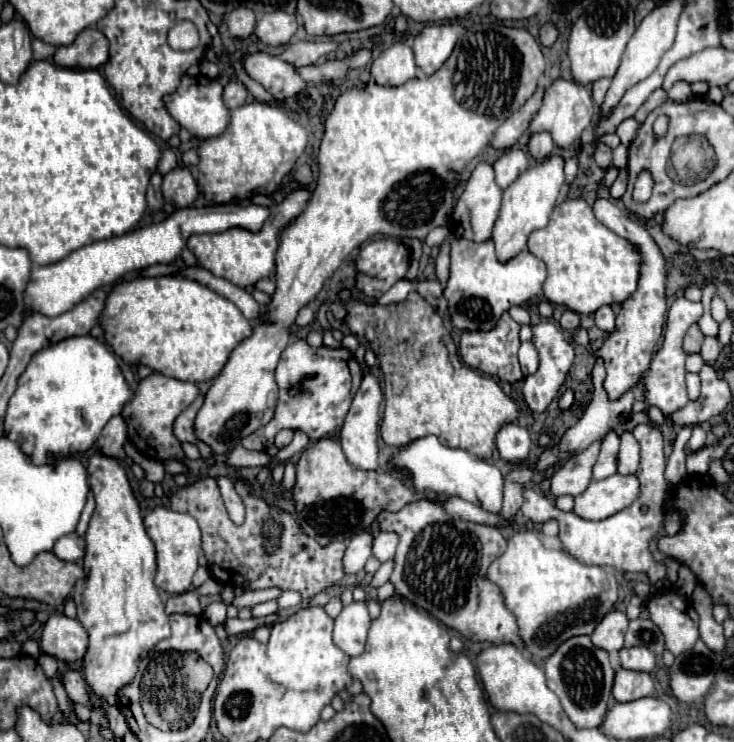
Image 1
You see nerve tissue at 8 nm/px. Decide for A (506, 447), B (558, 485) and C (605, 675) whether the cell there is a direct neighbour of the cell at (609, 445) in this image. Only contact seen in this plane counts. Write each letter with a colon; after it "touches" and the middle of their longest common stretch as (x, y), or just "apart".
A: apart
B: touches (595, 460)
C: apart

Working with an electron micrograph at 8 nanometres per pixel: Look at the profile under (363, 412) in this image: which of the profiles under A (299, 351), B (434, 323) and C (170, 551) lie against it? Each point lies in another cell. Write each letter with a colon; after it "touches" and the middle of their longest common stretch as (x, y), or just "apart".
A: touches (351, 402)
B: touches (381, 409)
C: apart

